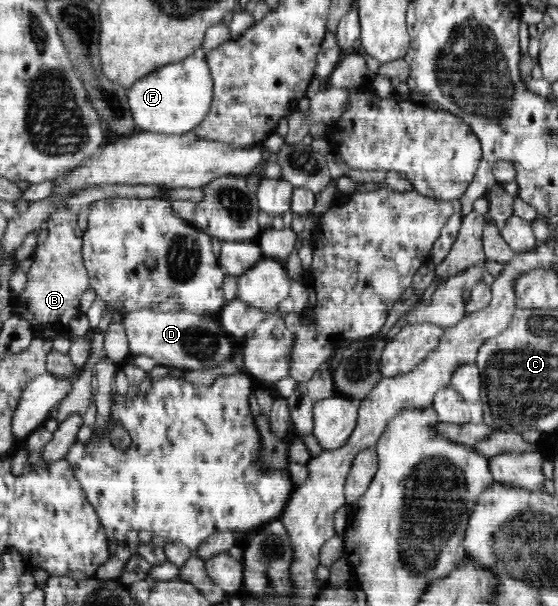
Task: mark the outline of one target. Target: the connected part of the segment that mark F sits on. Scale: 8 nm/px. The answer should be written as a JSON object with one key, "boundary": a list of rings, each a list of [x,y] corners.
{"boundary":[[[198,49],[182,61],[162,65],[128,87],[132,118],[138,131],[186,135],[204,121],[212,106],[213,81],[208,62]]]}

